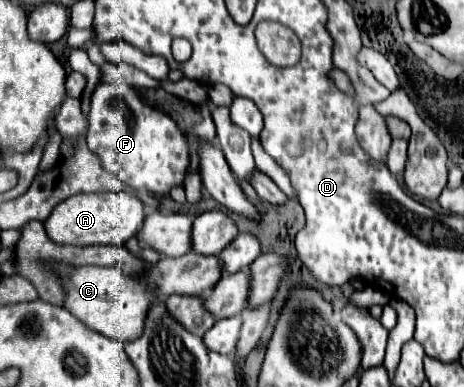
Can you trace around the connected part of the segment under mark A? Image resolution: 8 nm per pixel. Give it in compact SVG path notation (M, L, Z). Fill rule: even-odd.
M89 193L89 195L73 195L57 205L49 219L45 221L45 229L55 243L71 243L71 245L125 245L127 239L135 237L145 221L145 207L141 199L133 193Z

